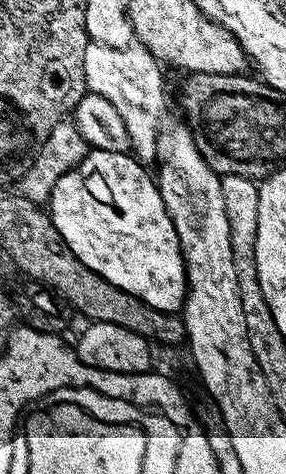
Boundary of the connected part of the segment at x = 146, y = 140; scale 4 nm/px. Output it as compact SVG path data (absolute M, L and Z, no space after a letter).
M91 41L84 52L87 91L104 96L104 100L120 112L120 120L124 120L124 128L128 128L133 157L146 164L153 163L158 157L158 131L164 125L162 112L166 108L166 86L162 83L161 69L159 61L140 44L112 48Z

